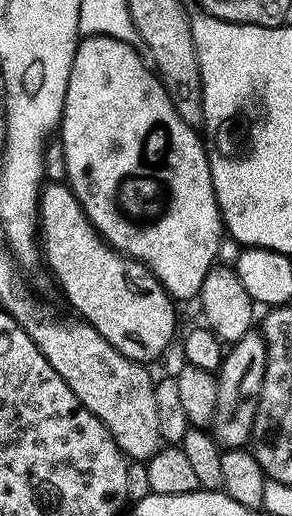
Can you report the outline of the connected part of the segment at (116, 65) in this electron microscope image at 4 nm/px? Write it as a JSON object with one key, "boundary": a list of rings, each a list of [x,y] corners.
{"boundary":[[[88,35],[79,42],[72,61],[72,73],[68,77],[68,89],[60,124],[60,135],[62,131],[60,142],[66,158],[66,183],[80,201],[84,213],[90,218],[90,223],[114,250],[127,255],[129,259],[135,259],[144,264],[161,281],[171,299],[175,301],[197,300],[202,290],[204,277],[210,272],[211,267],[215,266],[219,258],[219,247],[224,240],[224,224],[222,215],[218,212],[218,202],[212,185],[208,147],[203,136],[185,123],[180,113],[176,113],[176,109],[172,109],[172,101],[164,85],[148,66],[147,60],[143,58],[140,51],[140,56],[138,56],[138,51],[139,48],[135,44],[125,43],[107,35]]]}

